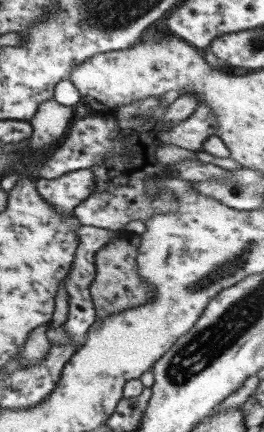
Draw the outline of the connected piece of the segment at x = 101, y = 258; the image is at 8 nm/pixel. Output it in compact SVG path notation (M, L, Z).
M122 231L119 232L119 236L113 238L113 241L109 241L107 245L103 246L103 249L97 251L95 255L96 277L91 283L90 294L98 320L101 321L133 307L145 306L150 299L154 299L156 296L155 287L145 283L137 271L139 242L141 242L139 234Z

